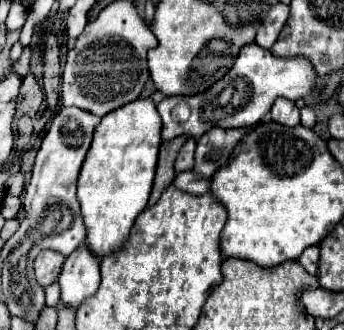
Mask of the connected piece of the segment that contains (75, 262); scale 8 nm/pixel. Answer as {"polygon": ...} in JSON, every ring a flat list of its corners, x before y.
{"polygon":[[85,245,77,247,63,263,59,273,59,287,61,287,61,305,79,309,87,297,91,297,99,287,99,263,87,255]]}

